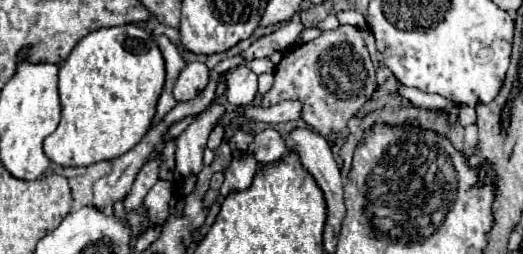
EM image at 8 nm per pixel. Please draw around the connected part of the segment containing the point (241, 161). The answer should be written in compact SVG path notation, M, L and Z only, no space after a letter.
M250 154L234 157L225 171L224 182L219 190L209 189L203 200L205 210L218 199L220 195L227 196L234 190L245 190L252 183L258 162Z

